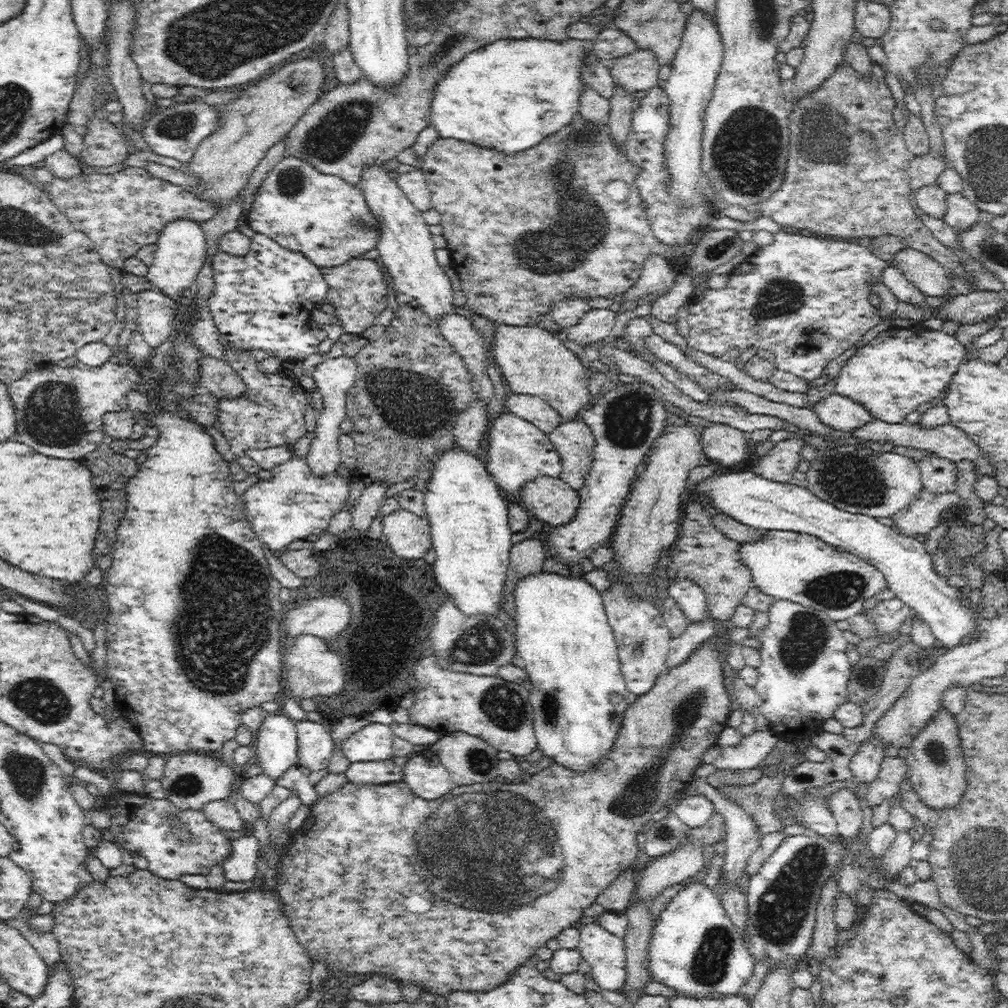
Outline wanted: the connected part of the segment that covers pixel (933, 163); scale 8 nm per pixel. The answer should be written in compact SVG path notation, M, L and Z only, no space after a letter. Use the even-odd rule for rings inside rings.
M933 152L922 156L914 155L909 166L910 189L916 192L924 186L936 184L938 176L947 166L946 158L933 156Z

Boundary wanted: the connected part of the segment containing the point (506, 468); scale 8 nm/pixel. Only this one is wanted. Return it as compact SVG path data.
M503 410L502 414L491 424L488 436L490 449L487 456L487 471L500 489L510 494L520 494L526 482L539 476L561 478L562 457L560 453L556 453L548 435L531 422Z

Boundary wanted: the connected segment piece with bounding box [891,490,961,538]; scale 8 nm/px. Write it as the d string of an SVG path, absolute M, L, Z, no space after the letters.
M922 490L908 506L898 511L892 520L895 528L904 536L927 536L942 520L942 511L953 504L959 503L961 498L954 492L944 494L930 494Z

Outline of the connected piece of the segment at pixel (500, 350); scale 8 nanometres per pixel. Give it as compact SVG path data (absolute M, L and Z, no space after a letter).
M500 324L496 325L493 341L496 344L493 351L494 362L504 375L512 393L540 397L554 408L554 410L558 411L562 421L579 418L582 411L593 401L594 397L589 389L590 375L584 363L582 363L576 353L568 349L562 341L547 330L543 330L543 328L536 325L509 326Z

